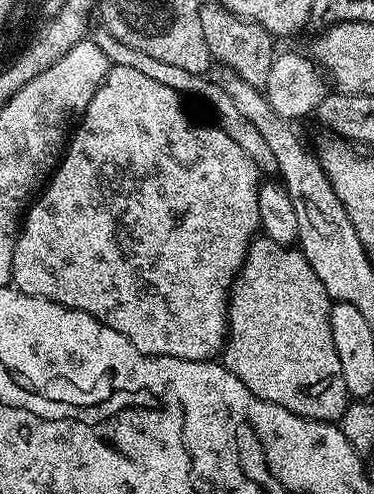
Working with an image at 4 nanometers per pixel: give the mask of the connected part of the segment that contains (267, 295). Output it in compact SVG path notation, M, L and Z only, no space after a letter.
M266 237L252 239L243 259L243 268L231 284L227 305L227 337L221 352L221 362L261 401L281 405L289 413L306 419L338 424L349 402L341 360L333 345L331 332L332 299L321 285L321 277L313 273L303 252L294 246L278 243Z

